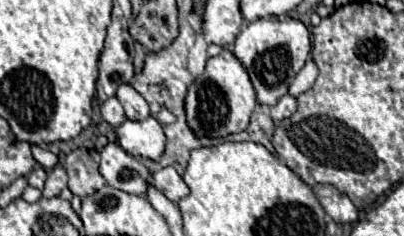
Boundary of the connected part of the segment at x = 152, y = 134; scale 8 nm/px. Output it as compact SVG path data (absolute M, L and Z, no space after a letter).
M153 117L145 121L125 121L117 127L117 141L129 155L149 157L153 161L159 161L165 151L165 133Z

